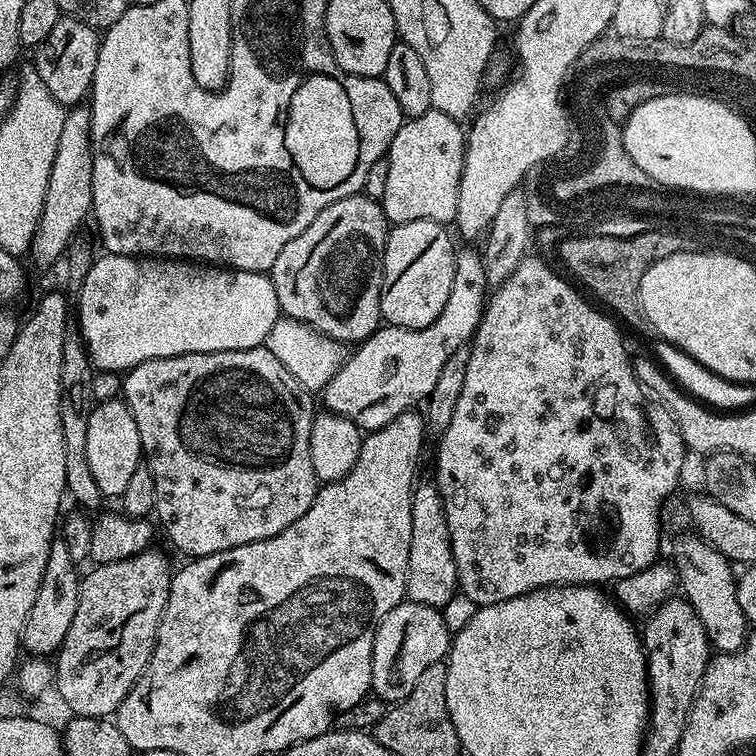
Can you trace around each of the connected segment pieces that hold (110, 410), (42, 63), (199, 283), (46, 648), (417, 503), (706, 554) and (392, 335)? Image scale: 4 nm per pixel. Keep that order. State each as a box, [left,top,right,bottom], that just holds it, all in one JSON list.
[[86,399,142,497],[34,14,101,106],[74,254,282,373],[22,538,81,658],[406,482,458,610],[676,534,750,653],[322,253,486,433]]

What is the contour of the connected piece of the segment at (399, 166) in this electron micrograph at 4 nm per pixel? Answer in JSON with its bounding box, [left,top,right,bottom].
[382,110,466,225]

